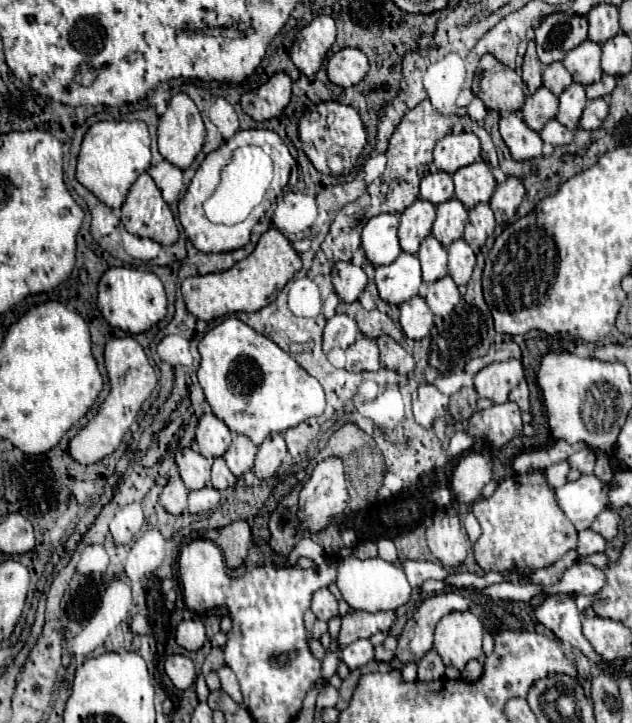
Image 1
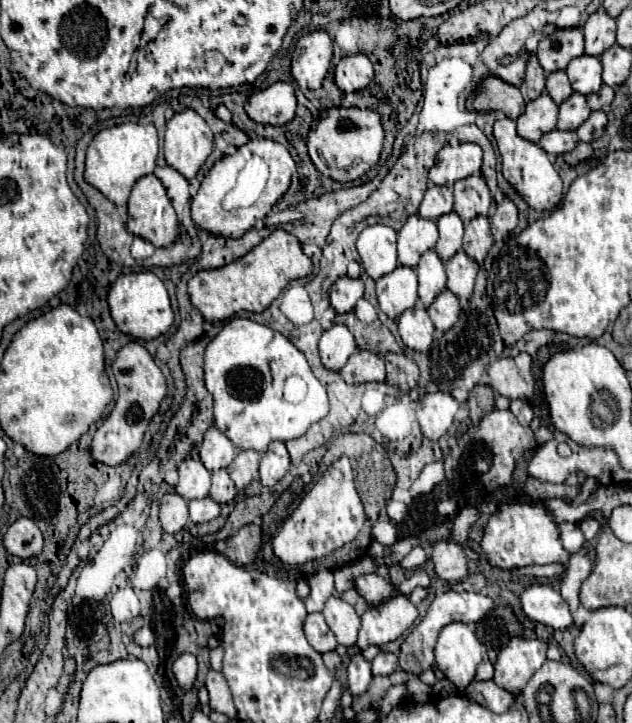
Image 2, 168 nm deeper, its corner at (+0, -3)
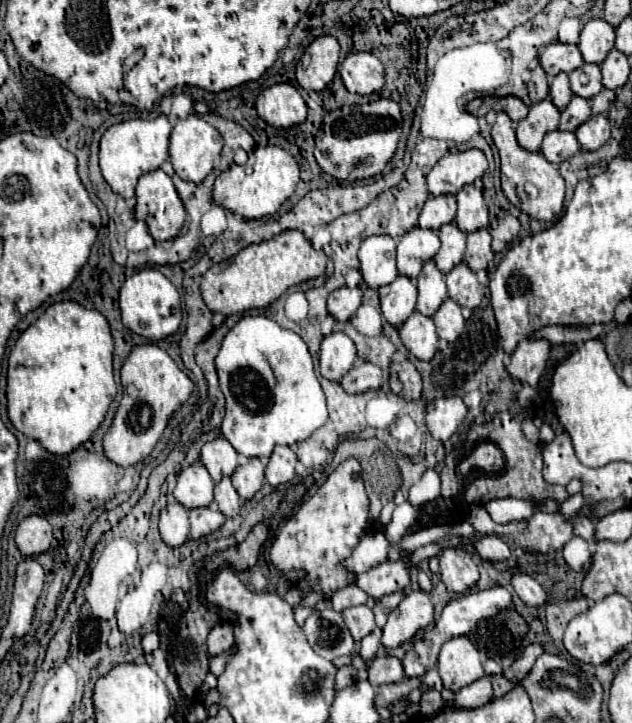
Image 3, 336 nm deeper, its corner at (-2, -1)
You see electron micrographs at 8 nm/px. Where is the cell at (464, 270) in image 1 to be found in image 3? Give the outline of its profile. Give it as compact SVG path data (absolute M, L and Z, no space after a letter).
M462 261L456 265L450 273L446 273L446 283L448 283L448 295L454 299L458 305L476 309L482 301L482 285L476 277L476 273Z

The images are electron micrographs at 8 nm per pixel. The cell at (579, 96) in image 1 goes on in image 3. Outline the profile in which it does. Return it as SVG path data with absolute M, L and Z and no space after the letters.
M574 95L572 101L568 103L566 109L562 109L562 117L560 117L560 129L562 131L574 131L576 127L580 127L584 121L590 119L590 105L584 97Z

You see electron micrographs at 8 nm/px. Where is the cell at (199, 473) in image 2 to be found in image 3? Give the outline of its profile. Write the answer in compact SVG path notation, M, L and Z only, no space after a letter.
M196 461L196 463L184 467L182 473L178 475L178 483L176 483L176 489L174 489L174 497L186 509L206 507L214 499L212 489L214 489L212 477L208 475L206 467L200 461Z

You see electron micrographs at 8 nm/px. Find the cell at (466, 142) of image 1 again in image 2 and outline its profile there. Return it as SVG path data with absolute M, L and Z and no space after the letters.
M450 143L438 153L436 165L430 169L428 179L434 185L452 187L458 179L480 173L480 165L482 149L476 143Z

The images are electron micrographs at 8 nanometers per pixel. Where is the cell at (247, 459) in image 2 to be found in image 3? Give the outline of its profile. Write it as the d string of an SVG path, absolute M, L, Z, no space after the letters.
M252 457L246 463L238 465L232 475L232 483L238 495L242 497L242 501L254 497L264 483L264 461L258 457Z

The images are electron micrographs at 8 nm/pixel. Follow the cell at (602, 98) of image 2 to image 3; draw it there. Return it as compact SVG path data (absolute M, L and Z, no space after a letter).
M602 89L596 97L590 99L592 113L594 113L594 115L598 115L598 113L606 115L606 113L608 113L608 107L610 107L610 103L612 103L614 99L616 99L616 93L614 93L614 91L610 91L610 89Z

